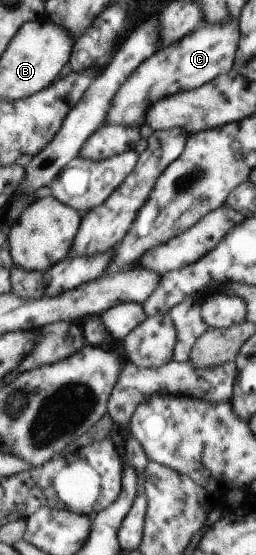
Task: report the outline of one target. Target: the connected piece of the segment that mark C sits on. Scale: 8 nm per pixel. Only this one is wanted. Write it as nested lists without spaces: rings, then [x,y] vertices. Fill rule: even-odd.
[[[238,20],[221,25],[203,24],[185,34],[179,41],[144,59],[114,93],[104,124],[139,129],[145,124],[147,110],[157,100],[189,91],[210,82],[215,76],[228,72],[235,64],[235,52],[240,40]]]

